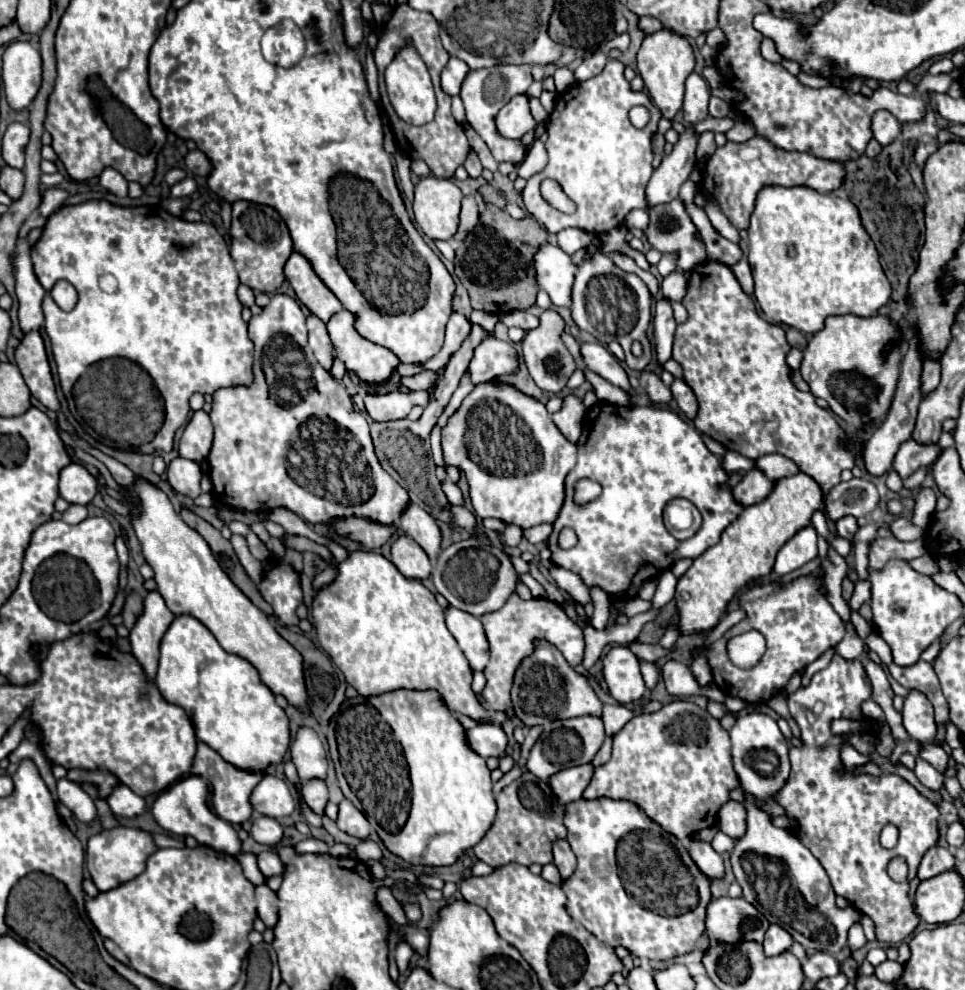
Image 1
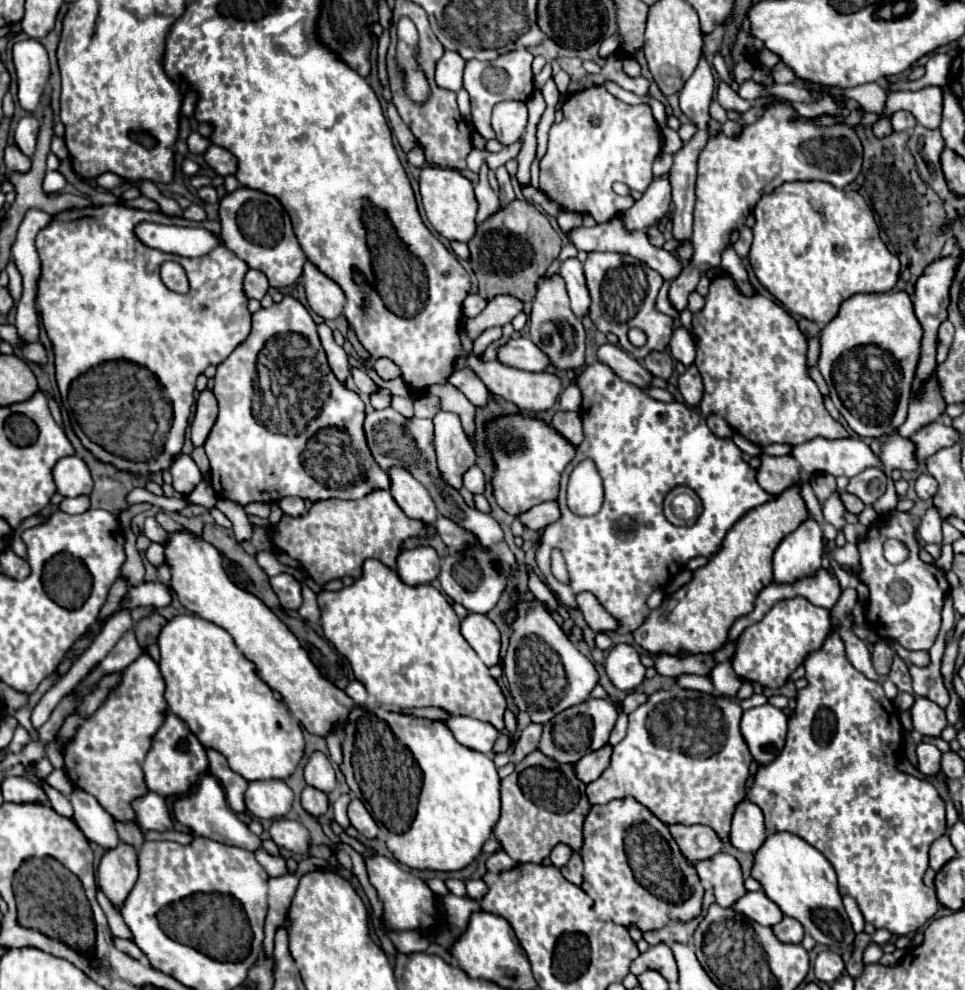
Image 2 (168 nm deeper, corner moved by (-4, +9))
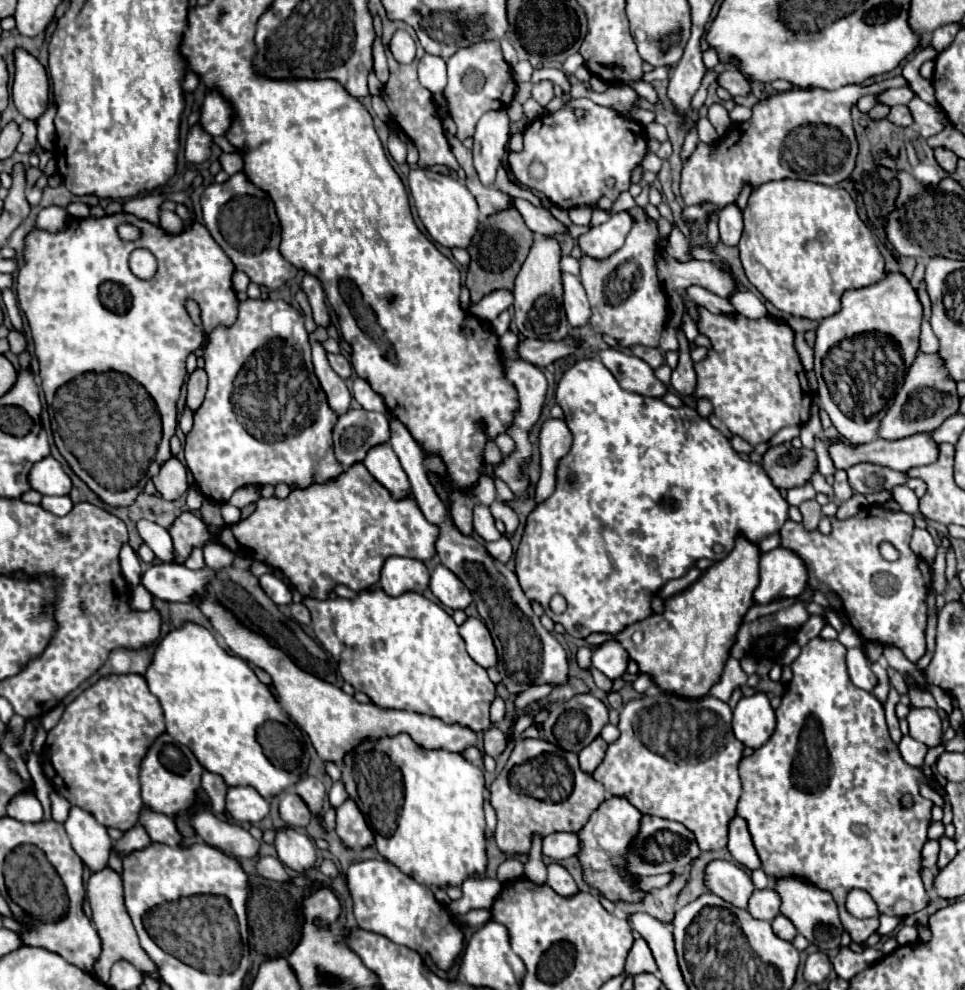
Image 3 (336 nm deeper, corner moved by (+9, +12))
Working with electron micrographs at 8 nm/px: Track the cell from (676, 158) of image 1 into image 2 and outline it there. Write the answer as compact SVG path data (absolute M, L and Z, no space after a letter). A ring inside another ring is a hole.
M669 173L655 177L639 201L627 209L621 219L627 229L647 229L655 225L671 205L671 183Z

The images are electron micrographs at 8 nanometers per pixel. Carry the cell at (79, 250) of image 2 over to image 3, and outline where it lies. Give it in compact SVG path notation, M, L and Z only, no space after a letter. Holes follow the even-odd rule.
M122 212L122 214L114 214L114 216L104 216L104 218L72 218L72 220L68 222L66 230L62 230L62 232L58 232L58 234L50 234L50 232L42 232L42 230L32 230L32 232L28 234L28 238L26 238L26 250L24 250L24 266L18 270L18 286L16 286L16 294L18 294L18 304L22 304L22 312L26 314L28 324L30 324L30 330L32 330L34 355L39 362L39 377L41 378L42 388L44 388L44 396L46 396L46 403L48 406L52 404L56 390L58 390L60 386L64 386L66 382L70 382L72 378L76 378L76 376L80 376L80 374L86 374L86 372L98 372L98 374L102 374L102 372L114 370L114 372L126 374L126 376L130 376L134 382L142 384L142 386L146 388L146 392L154 398L156 408L158 408L158 412L160 412L160 420L162 420L162 440L160 440L160 444L158 444L158 448L156 448L156 454L154 454L152 464L148 466L146 474L142 474L142 478L140 478L140 482L138 482L136 486L132 486L132 488L128 488L128 490L124 490L124 492L114 492L114 490L108 490L108 488L98 486L98 484L96 484L96 480L94 480L94 478L90 478L90 476L80 468L80 464L76 462L74 455L67 451L62 438L57 432L55 432L58 425L54 411L49 411L52 431L54 432L54 442L60 454L67 461L70 468L72 468L74 474L76 474L76 476L78 476L78 478L80 478L80 480L82 480L82 482L84 482L84 484L86 484L88 488L90 488L90 490L92 490L92 492L102 500L102 502L106 502L108 506L112 506L112 508L132 506L132 504L134 504L134 500L136 500L136 496L144 490L146 482L148 482L152 476L156 476L156 474L158 474L160 466L162 466L166 460L170 460L170 438L176 434L176 402L178 402L180 388L182 388L182 384L184 384L184 376L186 376L186 356L188 356L190 352L194 352L194 350L198 350L198 348L202 346L202 340L204 340L202 330L212 332L216 326L220 326L220 324L230 326L230 324L234 324L234 320L236 320L238 298L236 298L236 294L234 294L234 290L232 290L232 274L234 274L234 264L230 264L230 258L222 252L222 248L218 248L218 244L216 244L216 242L214 242L214 238L210 236L210 232L208 232L202 224L198 224L198 222L194 222L194 224L192 224L192 228L184 230L182 234L168 234L168 232L164 232L160 226L154 226L154 224L150 224L150 222L144 222L144 220L134 218L132 214L124 214L124 212ZM120 224L132 224L132 226L140 228L140 232L142 232L142 234L140 234L140 238L138 238L138 240L130 240L130 242L122 240L122 238L118 236L118 226L120 226ZM136 248L146 248L146 250L150 250L150 252L156 256L156 260L158 260L158 272L156 272L156 276L154 276L152 280L140 280L140 278L136 278L136 276L130 272L130 268L128 268L128 256L130 256L130 252L132 252L132 250L136 250ZM100 292L116 292L116 304L126 304L126 312L118 314L118 312L112 312L112 310L104 308L104 306L102 306L102 302L100 302ZM188 298L190 298L190 300L194 300L194 302L200 306L202 326L192 324L192 320L190 320L190 316L188 316L188 312L186 312L186 300L188 300Z

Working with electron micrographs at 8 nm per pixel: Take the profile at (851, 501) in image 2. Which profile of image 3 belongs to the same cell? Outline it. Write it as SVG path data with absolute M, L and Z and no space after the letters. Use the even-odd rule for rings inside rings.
M838 470L834 474L834 496L836 496L836 502L846 502L852 494L854 494L854 490L850 488L846 470Z

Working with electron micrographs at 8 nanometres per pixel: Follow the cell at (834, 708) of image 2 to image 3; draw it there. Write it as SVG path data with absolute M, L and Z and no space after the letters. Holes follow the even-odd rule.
M810 640L790 668L794 678L786 686L782 704L776 710L776 732L762 748L740 762L744 792L738 802L738 816L748 824L766 876L772 882L780 878L800 878L820 890L828 890L838 904L840 920L852 942L864 944L866 938L878 930L880 922L876 918L856 918L844 908L852 888L866 890L876 902L878 912L888 916L906 918L928 904L928 892L920 878L920 850L926 842L934 804L922 798L918 788L924 782L932 786L932 782L938 780L902 760L898 746L888 734L882 704L874 694L850 684L846 648L838 640ZM906 792L914 796L912 808L902 808L900 804Z

